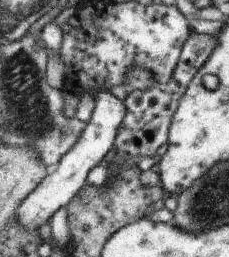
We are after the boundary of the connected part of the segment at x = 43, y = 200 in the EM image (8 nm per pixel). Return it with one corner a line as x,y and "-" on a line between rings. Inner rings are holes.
102,91
96,98
96,106
92,112
88,126
81,134
78,144
64,156
59,164
51,169
47,177
35,188
20,205
17,210
17,222
22,229
26,231
37,231
48,220
60,210
68,208
68,205
74,200
83,188
88,184
88,174
92,168
98,165
104,165
106,154
115,146
117,136
119,135
120,124
123,123
124,115
127,114
127,104
124,100
116,98
110,91

